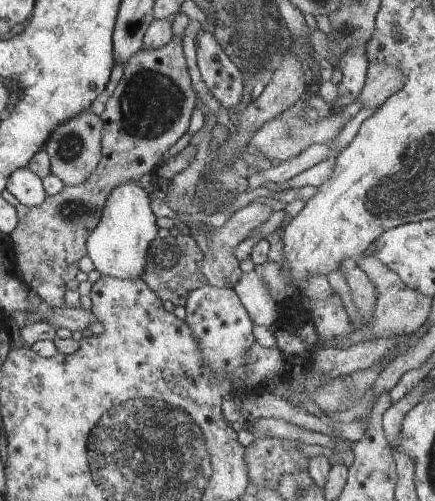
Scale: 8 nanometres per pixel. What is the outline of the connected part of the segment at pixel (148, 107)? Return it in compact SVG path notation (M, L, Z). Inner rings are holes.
M172 40L162 48L141 49L126 62L124 76L100 116L103 123L102 159L89 180L65 186L56 195L47 195L38 207L27 208L18 204L16 208L18 218L26 220L26 244L38 244L38 248L26 252L30 260L38 260L38 263L34 262L30 269L22 267L20 279L40 295L50 312L65 307L66 284L75 279L80 259L88 255L86 242L100 222L110 192L122 182L139 182L145 174L152 174L162 162L163 154L177 145L189 129L197 98L186 60L170 60L172 54L176 56L178 48L182 48L182 40L180 46ZM42 276L58 278L46 283Z

